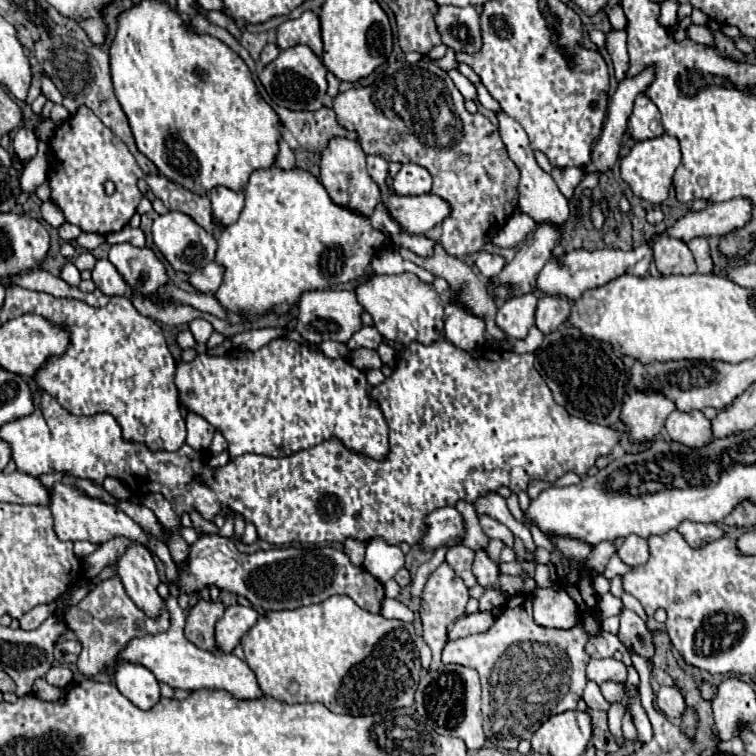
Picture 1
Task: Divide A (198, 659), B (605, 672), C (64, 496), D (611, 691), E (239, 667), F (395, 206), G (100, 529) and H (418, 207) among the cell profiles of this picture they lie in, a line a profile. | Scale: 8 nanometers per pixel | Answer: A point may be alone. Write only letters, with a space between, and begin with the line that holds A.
A E
B
C G
D
F H

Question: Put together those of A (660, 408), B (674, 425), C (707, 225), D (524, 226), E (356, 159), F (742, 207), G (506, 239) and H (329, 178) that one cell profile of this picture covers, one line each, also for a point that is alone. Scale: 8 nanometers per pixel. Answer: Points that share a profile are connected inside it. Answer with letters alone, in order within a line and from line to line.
A
B
C F
D G
E H

